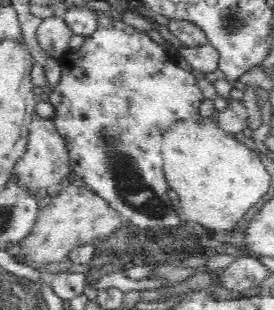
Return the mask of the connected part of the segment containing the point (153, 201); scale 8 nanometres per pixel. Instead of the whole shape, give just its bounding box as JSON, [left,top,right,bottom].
[48,16,204,237]

